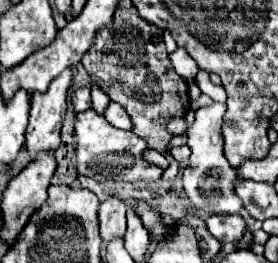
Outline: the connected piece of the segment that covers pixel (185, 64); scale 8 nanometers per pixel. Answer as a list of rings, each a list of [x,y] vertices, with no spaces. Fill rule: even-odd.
[[[178,47],[172,55],[170,55],[170,61],[172,61],[172,65],[174,65],[174,71],[178,73],[178,75],[182,75],[182,79],[192,79],[196,73],[198,73],[198,65],[194,63],[194,59],[182,49],[182,47]]]

